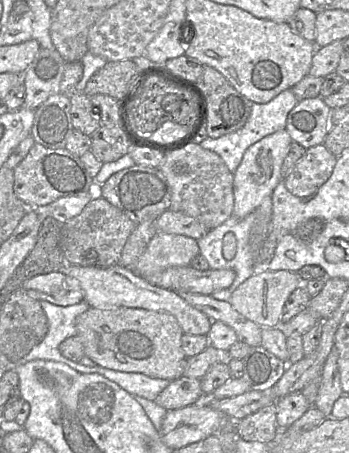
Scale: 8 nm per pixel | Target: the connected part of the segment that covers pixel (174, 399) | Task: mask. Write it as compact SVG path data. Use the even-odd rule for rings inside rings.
M182 376L172 380L155 402L169 411L198 403L202 395L200 379Z

